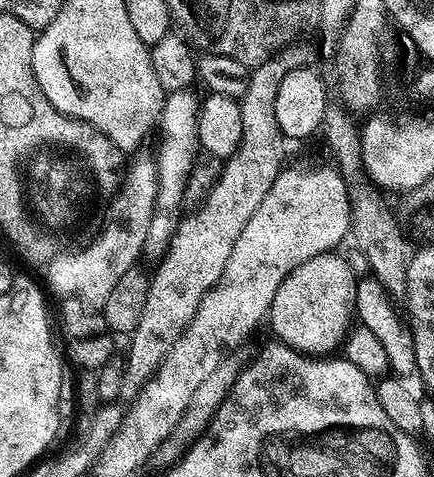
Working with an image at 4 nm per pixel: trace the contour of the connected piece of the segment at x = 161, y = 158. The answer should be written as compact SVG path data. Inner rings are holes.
M192 88L183 91L175 91L168 94L165 105L161 108L160 120L165 121L165 150L156 154L157 163L157 199L155 211L151 215L151 228L147 230L144 254L152 259L164 257L169 250L171 239L175 235L177 225L183 216L181 200L187 196L185 183L189 178L189 172L193 169L194 161L199 157L199 146L197 144L197 110L199 108L199 97L193 94Z

